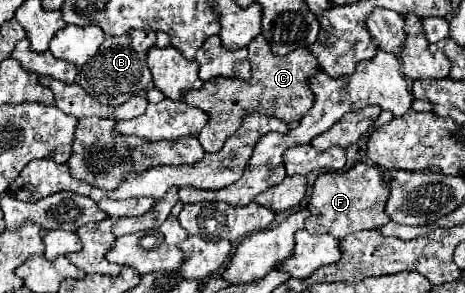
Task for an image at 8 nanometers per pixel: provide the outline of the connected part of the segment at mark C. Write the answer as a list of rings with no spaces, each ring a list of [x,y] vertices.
[[[258,35],[248,45],[250,51],[250,63],[252,63],[252,77],[250,81],[242,79],[230,79],[230,77],[214,77],[204,83],[198,91],[188,91],[184,95],[184,101],[192,107],[198,107],[208,113],[210,121],[198,135],[200,143],[204,145],[206,153],[216,153],[222,149],[224,141],[236,133],[236,129],[242,125],[244,117],[250,113],[262,113],[268,117],[282,119],[286,123],[302,119],[312,103],[314,93],[310,89],[310,77],[320,73],[318,61],[312,53],[308,53],[306,47],[298,47],[296,51],[288,53],[286,57],[278,57],[272,53],[268,41]]]

